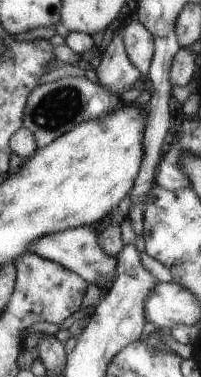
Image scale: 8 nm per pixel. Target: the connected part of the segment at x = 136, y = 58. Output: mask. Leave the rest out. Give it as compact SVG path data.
M132 21L121 27L121 35L128 58L139 69L141 77L145 77L155 53L155 40L151 32L144 24Z

